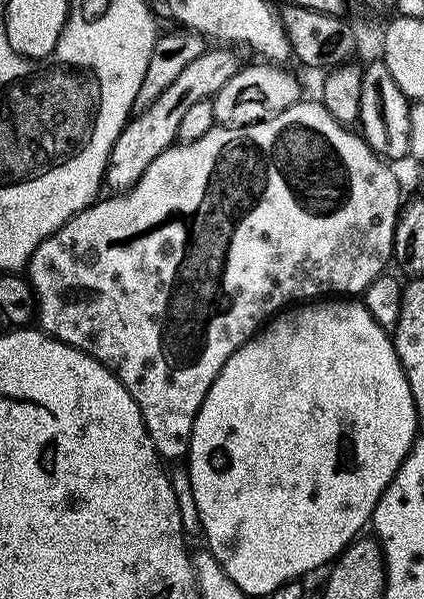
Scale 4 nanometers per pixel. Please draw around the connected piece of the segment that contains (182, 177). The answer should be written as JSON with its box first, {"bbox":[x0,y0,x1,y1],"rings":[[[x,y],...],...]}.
{"bbox":[25,101,401,460],"rings":[[[322,101],[294,103],[284,111],[277,111],[245,127],[210,127],[192,143],[180,142],[165,149],[165,153],[161,153],[145,173],[141,173],[130,191],[107,197],[111,199],[100,198],[83,211],[78,211],[65,226],[41,240],[31,254],[25,275],[37,296],[38,326],[53,338],[104,363],[119,378],[121,385],[129,389],[133,401],[137,401],[155,451],[164,460],[182,460],[186,456],[191,448],[195,414],[201,409],[217,373],[221,373],[231,354],[249,342],[268,320],[300,301],[362,296],[370,283],[388,270],[387,262],[390,264],[393,259],[395,226],[401,210],[399,179],[362,134],[355,132],[354,135],[351,131],[354,130],[350,126],[339,123],[327,112]]]}

